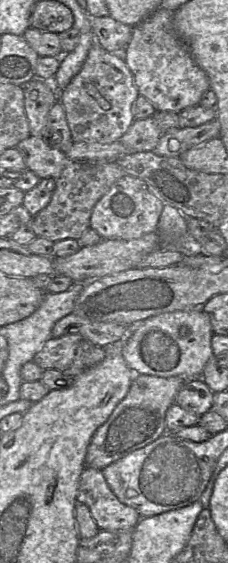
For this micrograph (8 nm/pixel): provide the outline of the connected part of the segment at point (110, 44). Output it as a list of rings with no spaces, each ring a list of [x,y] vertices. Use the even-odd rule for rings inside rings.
[[[110,16],[92,18],[96,42],[111,54],[123,54],[130,41],[132,27]]]

